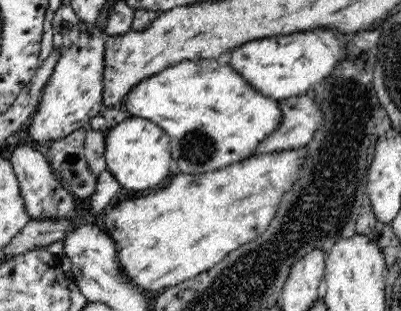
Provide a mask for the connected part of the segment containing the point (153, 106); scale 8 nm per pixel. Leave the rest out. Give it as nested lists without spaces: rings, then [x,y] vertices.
[[[183,60],[148,80],[143,79],[142,84],[126,96],[122,109],[131,117],[150,120],[166,131],[172,146],[172,159],[181,174],[204,174],[249,159],[256,152],[254,148],[282,122],[282,110],[276,100],[258,94],[236,70],[216,60]]]

